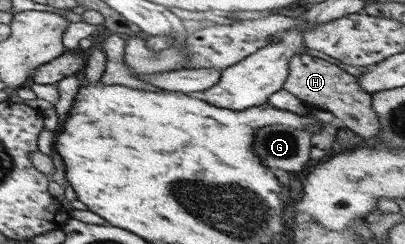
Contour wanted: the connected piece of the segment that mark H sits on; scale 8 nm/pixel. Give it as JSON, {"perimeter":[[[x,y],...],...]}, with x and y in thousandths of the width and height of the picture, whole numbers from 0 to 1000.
{"perimeter":[[[736,221],[714,242],[711,307],[696,344],[711,377],[763,434],[815,459],[844,520],[864,529],[894,570],[923,561],[936,541],[933,484],[919,455],[914,393],[891,369],[881,324],[800,242],[760,221]]]}

